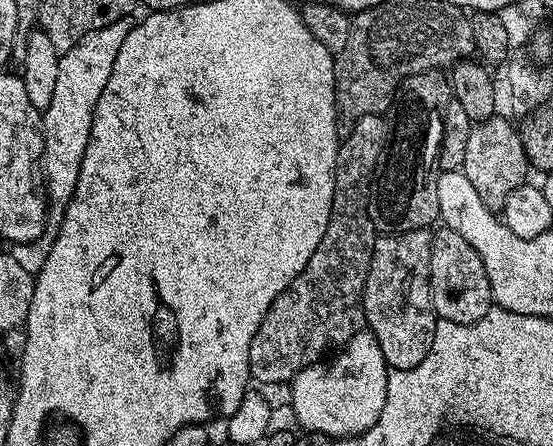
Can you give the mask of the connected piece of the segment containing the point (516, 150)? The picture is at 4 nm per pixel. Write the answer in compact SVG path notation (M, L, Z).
M492 117L472 126L461 168L465 177L469 177L473 189L477 189L481 201L485 201L485 205L492 209L502 209L509 193L528 182L529 172L520 128L516 124L514 127L507 119L499 118Z

